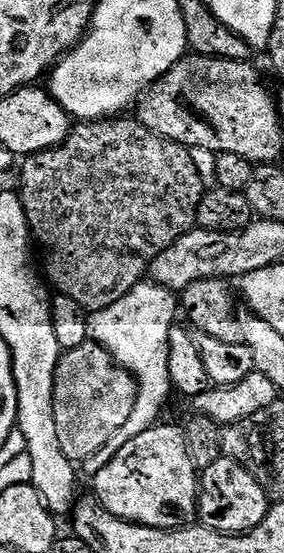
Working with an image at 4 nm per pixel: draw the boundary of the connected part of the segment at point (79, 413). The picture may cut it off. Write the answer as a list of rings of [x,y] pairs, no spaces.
[[[90,341],[79,345],[79,349],[64,352],[55,369],[55,430],[67,461],[82,465],[95,458],[113,438],[118,438],[123,425],[127,425],[127,417],[131,417],[131,409],[135,409],[136,396],[137,380],[122,371],[101,344]]]

